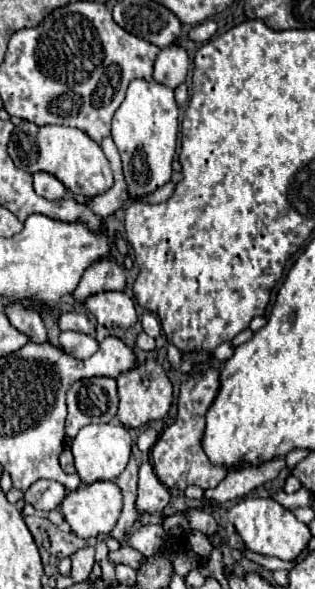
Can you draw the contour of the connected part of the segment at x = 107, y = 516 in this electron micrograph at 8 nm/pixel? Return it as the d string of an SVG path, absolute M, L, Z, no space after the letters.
M95 481L91 485L79 485L79 489L67 493L67 497L61 503L65 521L71 525L71 531L83 539L109 535L121 515L121 507L123 507L123 495L115 481Z

